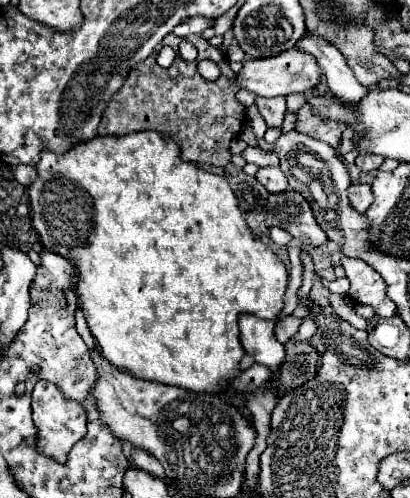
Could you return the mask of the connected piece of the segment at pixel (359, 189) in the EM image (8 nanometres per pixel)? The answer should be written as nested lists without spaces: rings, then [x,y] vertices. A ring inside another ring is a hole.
[[[352,185],[348,187],[348,199],[350,199],[350,207],[358,213],[364,213],[370,203],[372,203],[372,191],[370,191],[370,185]]]

